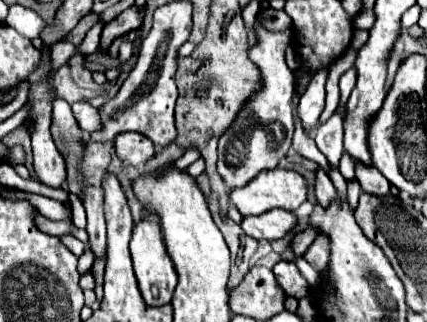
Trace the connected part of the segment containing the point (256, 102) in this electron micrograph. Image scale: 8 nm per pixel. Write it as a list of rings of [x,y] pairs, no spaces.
[[[260,17],[254,21],[256,45],[248,51],[250,59],[260,67],[264,77],[264,87],[254,95],[252,103],[238,113],[238,119],[232,123],[230,131],[222,135],[218,143],[218,173],[230,189],[244,187],[260,171],[274,169],[286,151],[292,145],[294,133],[294,111],[292,111],[292,91],[294,91],[294,73],[284,61],[288,43],[292,41],[292,31],[266,31],[260,23]]]

